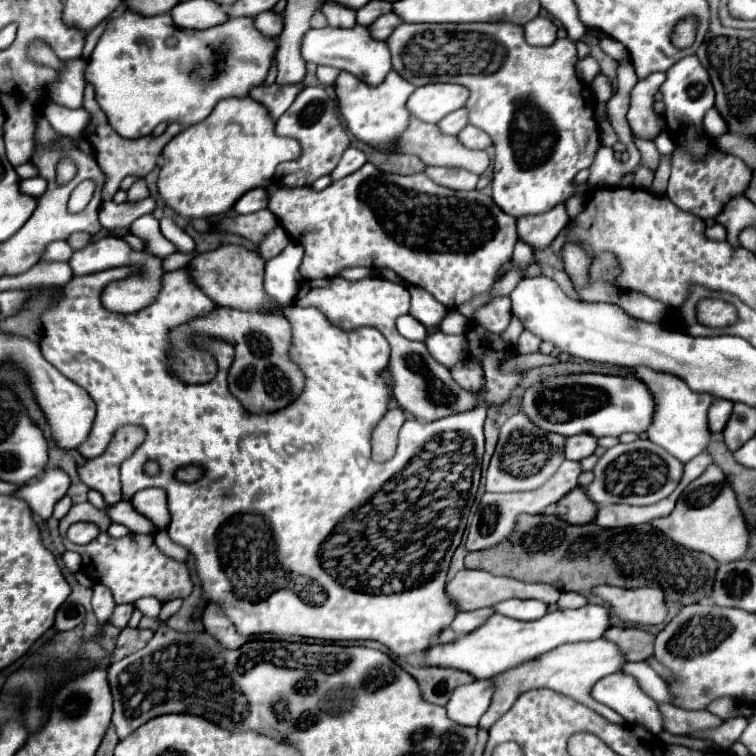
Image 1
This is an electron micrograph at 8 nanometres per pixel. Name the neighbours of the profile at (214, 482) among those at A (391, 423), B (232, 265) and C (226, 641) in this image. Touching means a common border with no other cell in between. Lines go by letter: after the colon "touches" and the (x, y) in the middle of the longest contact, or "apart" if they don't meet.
A: touches (371, 441)
B: touches (199, 287)
C: touches (224, 615)

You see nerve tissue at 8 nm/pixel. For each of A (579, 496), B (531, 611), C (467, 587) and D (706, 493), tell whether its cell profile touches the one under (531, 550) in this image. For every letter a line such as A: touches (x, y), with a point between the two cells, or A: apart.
A: touches (570, 523)
B: apart
C: touches (538, 582)
D: touches (681, 545)

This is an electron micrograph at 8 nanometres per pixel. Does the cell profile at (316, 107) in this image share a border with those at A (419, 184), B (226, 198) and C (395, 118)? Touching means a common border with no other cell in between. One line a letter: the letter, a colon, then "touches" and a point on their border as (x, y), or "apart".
A: touches (291, 187)
B: touches (285, 138)
C: touches (344, 125)

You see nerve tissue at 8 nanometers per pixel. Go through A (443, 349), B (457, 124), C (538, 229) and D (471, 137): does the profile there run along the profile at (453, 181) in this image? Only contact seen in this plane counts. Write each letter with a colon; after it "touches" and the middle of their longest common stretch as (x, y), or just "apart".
A: apart
B: apart
C: apart
D: apart

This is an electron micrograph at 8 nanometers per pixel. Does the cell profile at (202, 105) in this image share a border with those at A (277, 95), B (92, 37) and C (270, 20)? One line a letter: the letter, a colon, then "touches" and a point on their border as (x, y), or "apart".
A: touches (254, 87)
B: touches (98, 40)
C: touches (261, 31)

